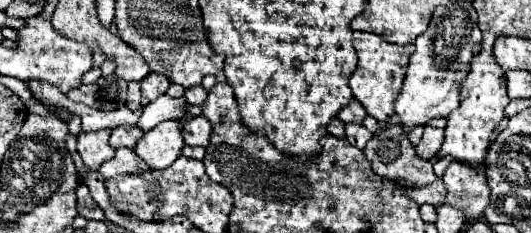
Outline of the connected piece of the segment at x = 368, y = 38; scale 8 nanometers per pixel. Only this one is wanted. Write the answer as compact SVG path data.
M366 31L354 33L354 49L358 53L358 67L350 77L352 95L364 105L368 115L384 123L386 119L394 115L394 99L400 93L402 79L406 75L406 63L410 59L412 49L388 43L382 37L374 33L366 33Z

